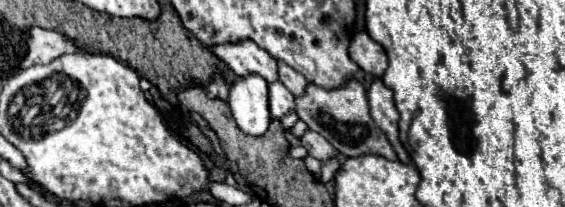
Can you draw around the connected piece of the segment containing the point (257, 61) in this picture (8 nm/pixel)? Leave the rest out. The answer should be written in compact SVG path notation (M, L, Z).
M244 40L240 44L222 44L214 46L212 52L230 66L238 76L248 76L248 72L262 76L266 82L276 82L276 60L262 48L258 48L252 40Z

